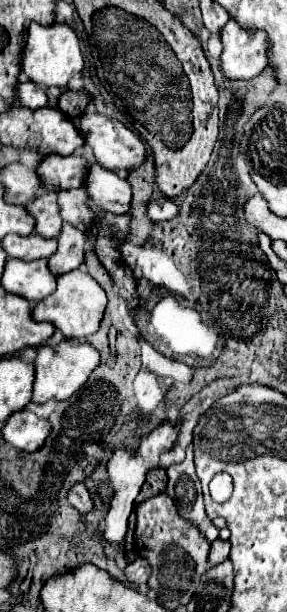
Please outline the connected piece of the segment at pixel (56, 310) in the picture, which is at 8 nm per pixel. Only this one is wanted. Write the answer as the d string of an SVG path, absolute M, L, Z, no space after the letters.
M84 269L68 271L68 273L60 275L56 281L58 281L56 291L50 297L36 303L36 307L32 309L32 319L52 323L66 339L82 341L88 335L96 333L98 327L100 327L104 309L106 309L106 293L104 293L104 289Z

